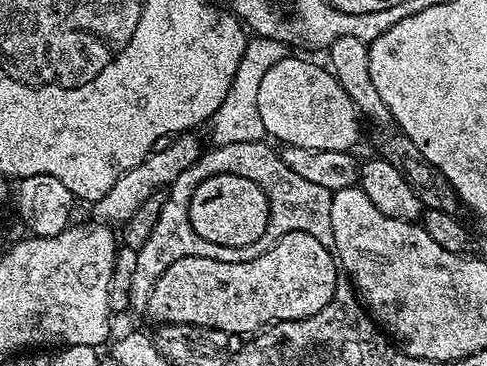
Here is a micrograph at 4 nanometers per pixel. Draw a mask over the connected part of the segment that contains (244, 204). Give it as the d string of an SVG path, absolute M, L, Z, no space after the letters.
M216 174L196 186L196 194L192 194L190 203L190 221L192 230L196 230L196 234L205 241L214 242L222 248L247 248L249 244L261 241L270 221L270 203L255 180L240 178L236 174Z

